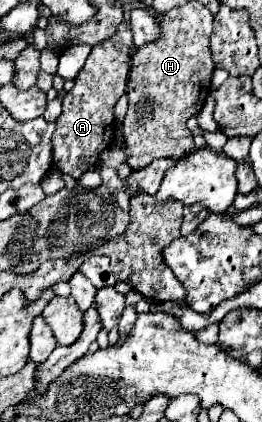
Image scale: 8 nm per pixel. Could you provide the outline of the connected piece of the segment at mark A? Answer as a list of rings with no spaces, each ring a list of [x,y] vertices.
[[[121,22],[117,32],[107,38],[105,42],[99,42],[97,46],[93,46],[91,54],[87,56],[85,66],[81,68],[81,72],[75,78],[75,86],[65,94],[63,98],[63,112],[61,116],[55,120],[57,128],[53,132],[53,162],[57,164],[57,168],[73,178],[83,176],[85,172],[91,172],[97,168],[97,160],[99,154],[111,144],[113,140],[113,106],[115,102],[125,94],[125,84],[127,84],[127,72],[129,72],[129,50],[133,48],[133,34],[131,34],[131,26],[129,22]]]

